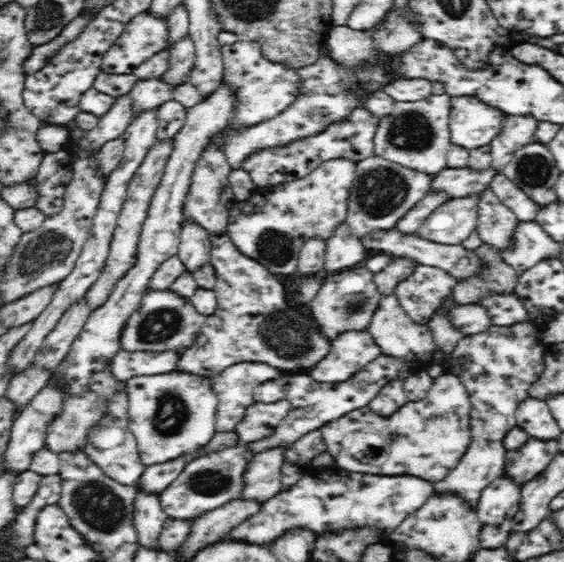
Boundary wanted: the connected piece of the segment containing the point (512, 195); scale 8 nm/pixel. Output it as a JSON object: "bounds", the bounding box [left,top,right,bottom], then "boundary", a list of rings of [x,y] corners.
{"bounds":[490,173,541,222],"boundary":[[[497,173],[490,184],[493,193],[507,207],[509,207],[520,221],[531,222],[541,210],[541,205],[525,195],[522,189],[509,180],[503,173]]]}

